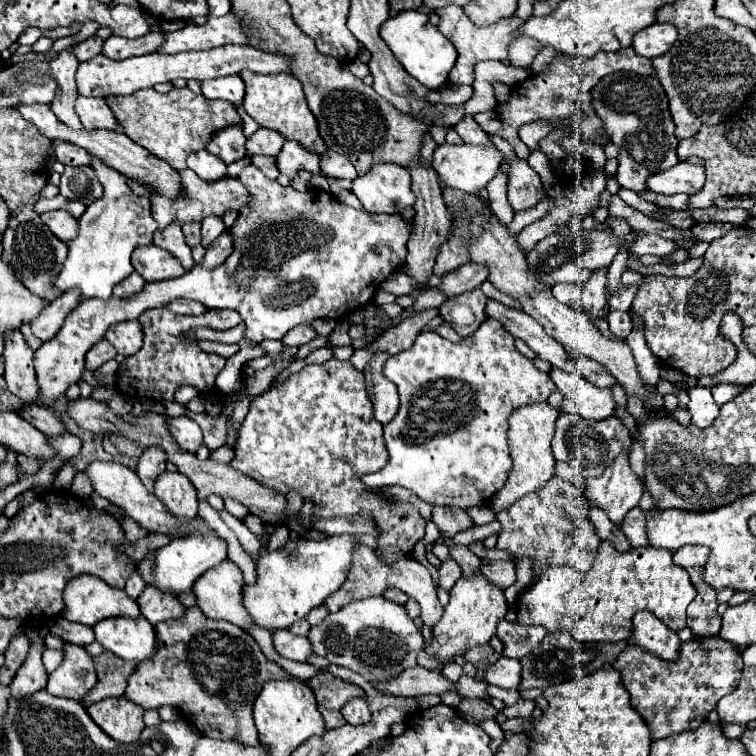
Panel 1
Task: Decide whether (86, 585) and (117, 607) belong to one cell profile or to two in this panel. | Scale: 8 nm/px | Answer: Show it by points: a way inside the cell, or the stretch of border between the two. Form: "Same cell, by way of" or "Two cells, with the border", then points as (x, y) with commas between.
Same cell, by way of (101, 589)

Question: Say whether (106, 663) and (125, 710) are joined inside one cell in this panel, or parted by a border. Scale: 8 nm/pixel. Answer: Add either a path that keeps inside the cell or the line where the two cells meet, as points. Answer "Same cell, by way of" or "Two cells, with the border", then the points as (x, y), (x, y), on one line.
Two cells, with the border (87, 709), (89, 706), (95, 705), (97, 702), (100, 702), (101, 700), (125, 695)

